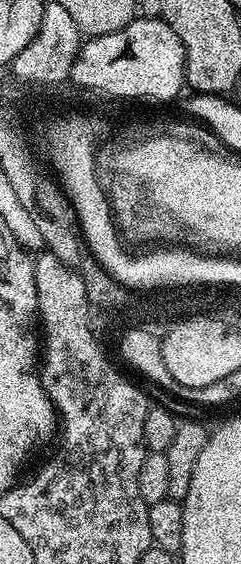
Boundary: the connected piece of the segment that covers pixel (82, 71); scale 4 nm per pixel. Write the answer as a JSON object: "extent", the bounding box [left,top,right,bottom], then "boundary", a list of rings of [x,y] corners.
{"extent":[69,17,185,103],"boundary":[[[134,17],[123,29],[106,35],[95,35],[86,38],[77,51],[73,62],[73,68],[69,73],[71,83],[82,87],[85,91],[98,91],[101,95],[114,95],[123,101],[155,101],[165,103],[180,93],[185,82],[185,50],[171,25],[167,25],[164,19],[141,19]]]}

